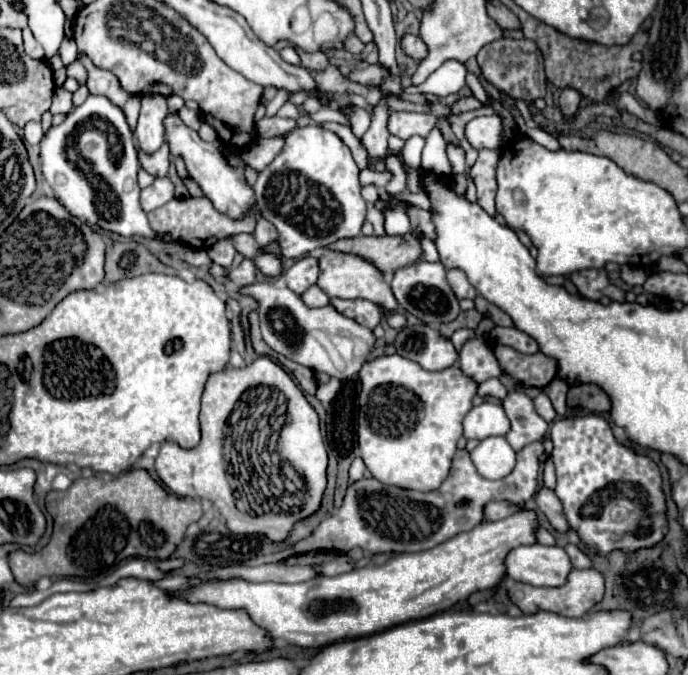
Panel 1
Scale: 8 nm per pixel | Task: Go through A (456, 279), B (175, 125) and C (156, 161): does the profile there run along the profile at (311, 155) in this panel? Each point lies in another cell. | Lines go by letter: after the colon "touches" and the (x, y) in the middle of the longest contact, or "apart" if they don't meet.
A: apart
B: touches (253, 196)
C: apart

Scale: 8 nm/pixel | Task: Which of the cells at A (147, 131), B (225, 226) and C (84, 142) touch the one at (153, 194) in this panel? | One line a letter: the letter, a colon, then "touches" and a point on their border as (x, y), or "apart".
A: apart
B: touches (161, 205)
C: touches (140, 204)

